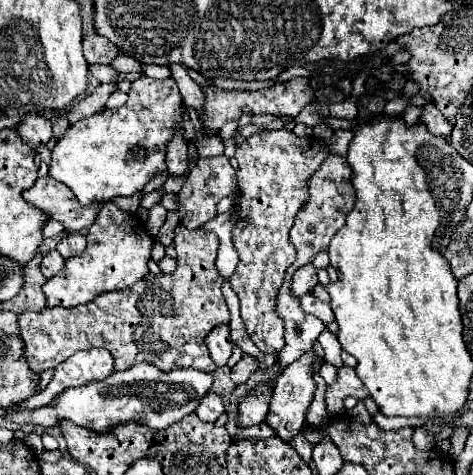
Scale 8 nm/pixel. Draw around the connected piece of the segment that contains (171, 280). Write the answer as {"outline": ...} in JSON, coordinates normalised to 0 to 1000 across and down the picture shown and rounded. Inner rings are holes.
{"outline":[[[436,480],[368,484],[376,564],[368,577],[313,577],[283,602],[220,615],[195,636],[156,648],[93,648],[89,657],[38,663],[51,720],[51,754],[72,787],[118,775],[165,737],[224,733],[241,754],[241,779],[271,779],[292,762],[313,762],[347,783],[368,775],[414,775],[448,787],[457,766],[431,720],[448,691],[482,682],[486,661],[469,623],[469,594],[457,564],[461,497]]]}

